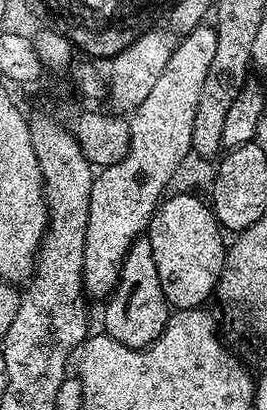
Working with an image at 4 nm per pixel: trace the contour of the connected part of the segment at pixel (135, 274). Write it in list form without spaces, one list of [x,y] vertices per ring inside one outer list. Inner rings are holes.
[[[140,236],[131,245],[123,261],[114,292],[106,299],[102,329],[110,338],[134,350],[144,350],[161,336],[169,317],[165,292],[161,292],[161,280],[157,276],[157,264],[153,260],[153,244],[150,237]]]

